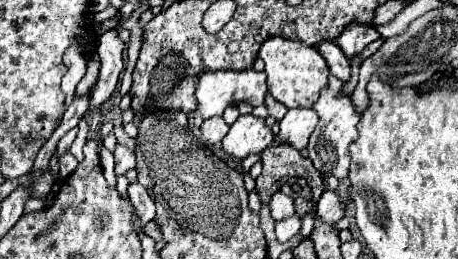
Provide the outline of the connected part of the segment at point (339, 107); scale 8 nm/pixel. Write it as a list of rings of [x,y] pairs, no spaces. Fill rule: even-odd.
[[[329,73],[327,87],[319,93],[319,99],[311,107],[319,115],[319,123],[317,123],[315,131],[311,133],[309,147],[307,147],[313,167],[317,171],[321,171],[323,177],[335,175],[337,179],[347,179],[347,175],[349,175],[349,145],[351,145],[351,141],[357,139],[355,125],[359,123],[359,113],[351,101],[351,97],[343,95],[343,85],[345,85],[345,81],[333,77],[333,73]]]

